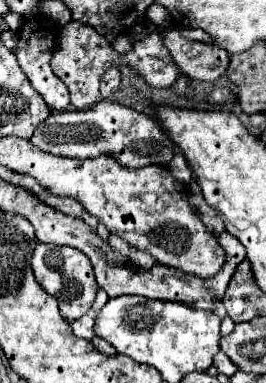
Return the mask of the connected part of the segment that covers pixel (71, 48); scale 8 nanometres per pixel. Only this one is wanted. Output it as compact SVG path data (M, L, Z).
M69 21L67 25L61 27L57 47L53 53L53 71L69 87L71 105L83 111L83 109L89 109L99 99L99 79L105 73L107 65L117 61L117 57L119 55L111 47L111 43L103 35L99 35L91 25Z

